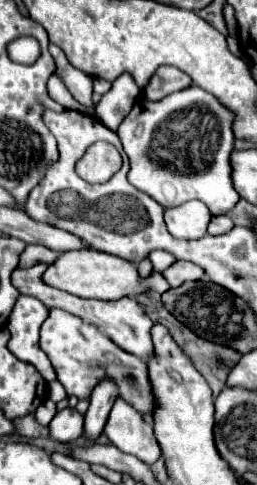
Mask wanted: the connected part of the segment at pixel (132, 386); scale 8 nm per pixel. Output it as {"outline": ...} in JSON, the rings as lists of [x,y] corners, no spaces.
{"outline":[[[51,309],[47,321],[41,327],[41,349],[53,363],[57,381],[65,387],[69,397],[89,399],[91,391],[97,387],[97,383],[101,383],[101,379],[111,379],[117,385],[117,397],[125,399],[125,403],[141,411],[141,415],[145,415],[147,421],[153,421],[157,401],[153,395],[153,387],[149,383],[147,363],[135,357],[133,353],[127,353],[121,347],[117,347],[107,335],[99,333],[97,327],[77,319],[67,311]]]}

